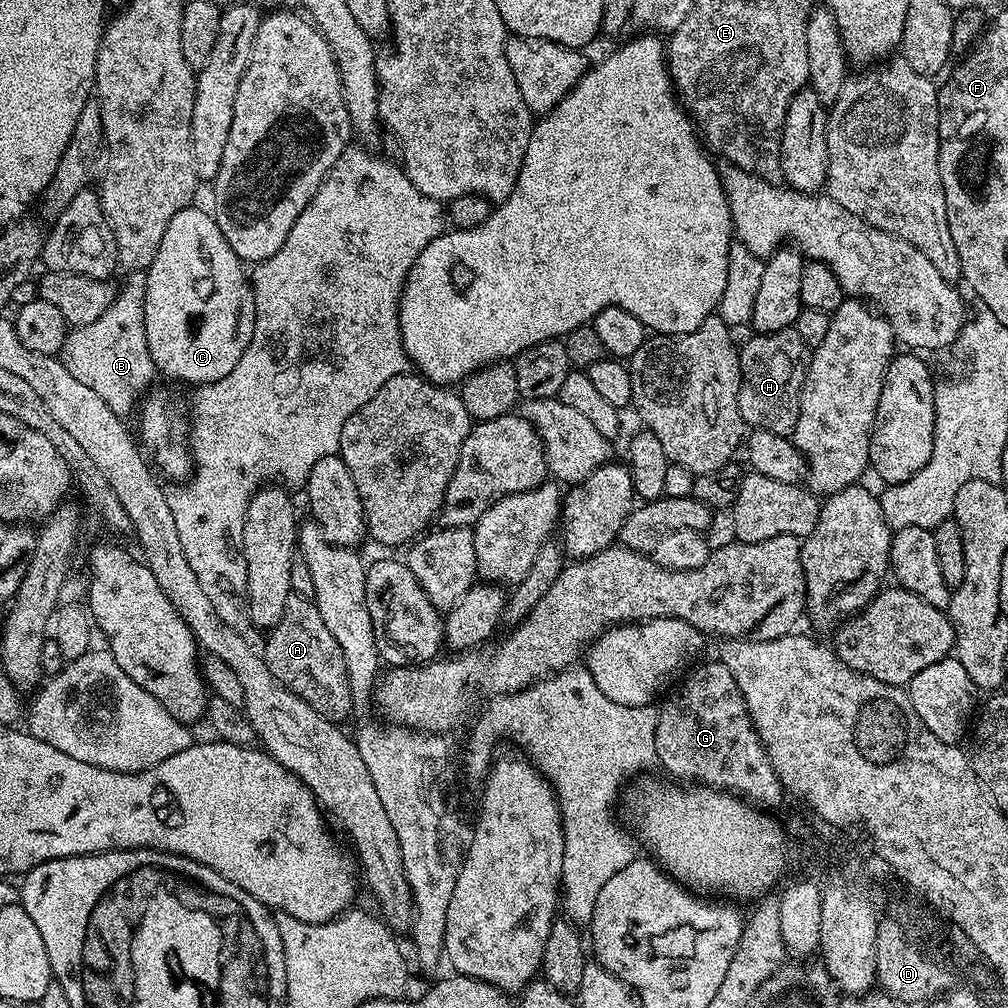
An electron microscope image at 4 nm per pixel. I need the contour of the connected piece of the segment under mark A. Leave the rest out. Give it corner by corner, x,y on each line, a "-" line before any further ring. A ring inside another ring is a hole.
293,596
282,610
282,618
267,633
268,641
262,647
262,655
270,674
282,686
302,698
322,718
344,722
354,712
350,678
346,670
346,658
342,658
342,646
334,642
334,634
326,630
322,614
315,600

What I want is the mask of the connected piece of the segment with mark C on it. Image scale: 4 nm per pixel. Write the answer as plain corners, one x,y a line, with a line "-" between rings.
196,207
178,210
178,214
170,218
170,226
166,226
166,234
162,234
154,262
146,269
148,281
144,321
146,342
157,373
165,372
170,379
181,380
191,386
203,386
218,382
218,378
226,378
226,374
234,370
238,358
242,358
246,346
250,346
256,307
245,265
236,257
234,250
230,250
230,242
226,242
222,230
218,230
215,215

